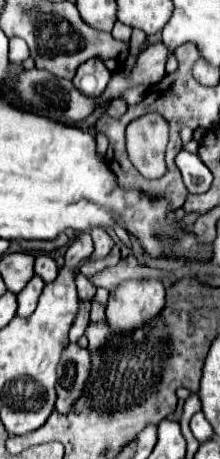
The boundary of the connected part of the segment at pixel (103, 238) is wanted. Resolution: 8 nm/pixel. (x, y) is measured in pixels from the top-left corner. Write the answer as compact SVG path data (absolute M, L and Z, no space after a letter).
M93 228L93 230L91 230L91 236L93 236L93 242L95 242L93 258L103 258L103 256L107 256L109 250L115 246L115 240L113 240L103 228Z

